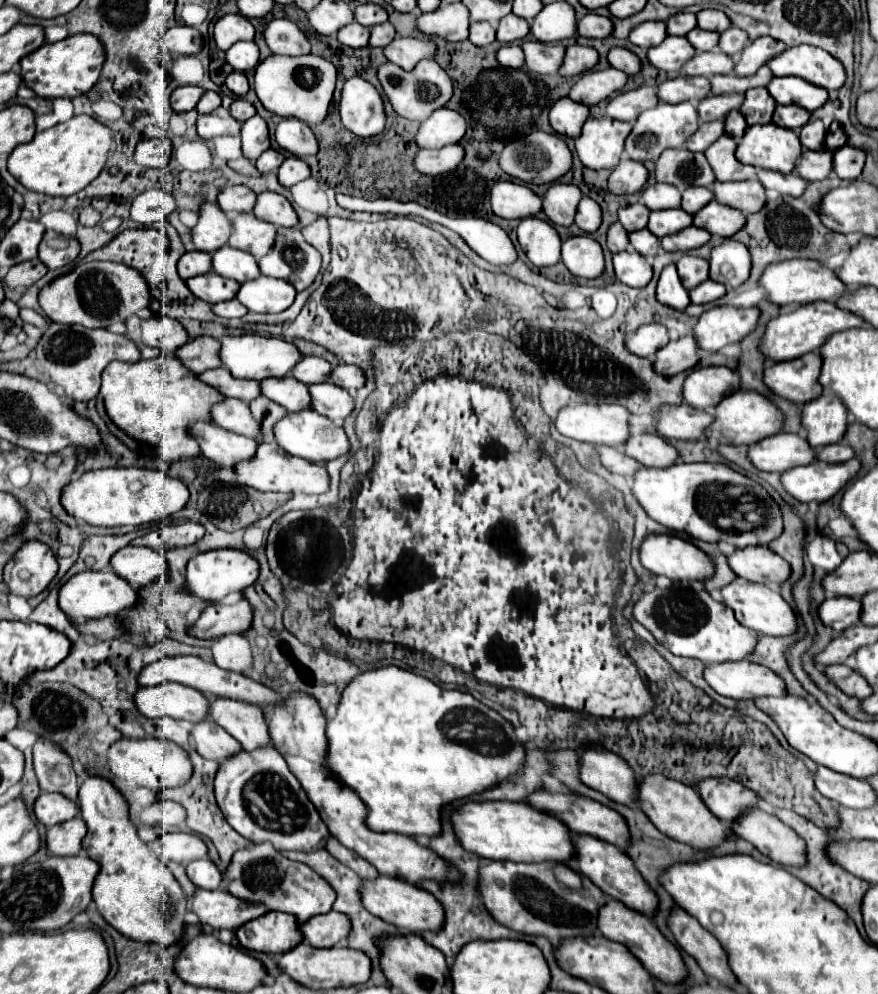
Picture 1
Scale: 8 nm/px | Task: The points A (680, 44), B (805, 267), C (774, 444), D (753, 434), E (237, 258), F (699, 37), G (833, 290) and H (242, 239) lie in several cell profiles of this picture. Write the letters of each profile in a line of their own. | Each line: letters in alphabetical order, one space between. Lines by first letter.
A
B G
C
D
E
F
H

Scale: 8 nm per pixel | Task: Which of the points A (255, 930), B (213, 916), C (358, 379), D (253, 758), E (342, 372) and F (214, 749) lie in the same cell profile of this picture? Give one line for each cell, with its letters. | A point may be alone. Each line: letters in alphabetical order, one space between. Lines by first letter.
A
B
C E
D
F

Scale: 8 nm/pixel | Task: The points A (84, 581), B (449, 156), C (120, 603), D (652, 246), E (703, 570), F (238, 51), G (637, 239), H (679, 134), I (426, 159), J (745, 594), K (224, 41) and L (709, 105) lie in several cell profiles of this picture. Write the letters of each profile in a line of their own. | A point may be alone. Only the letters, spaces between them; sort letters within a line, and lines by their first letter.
A C
B I
D G
E
F
H
J
K
L

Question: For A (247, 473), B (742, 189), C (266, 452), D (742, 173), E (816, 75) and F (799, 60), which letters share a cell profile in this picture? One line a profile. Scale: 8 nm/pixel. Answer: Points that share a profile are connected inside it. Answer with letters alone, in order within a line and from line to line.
A C
B
D
E F

